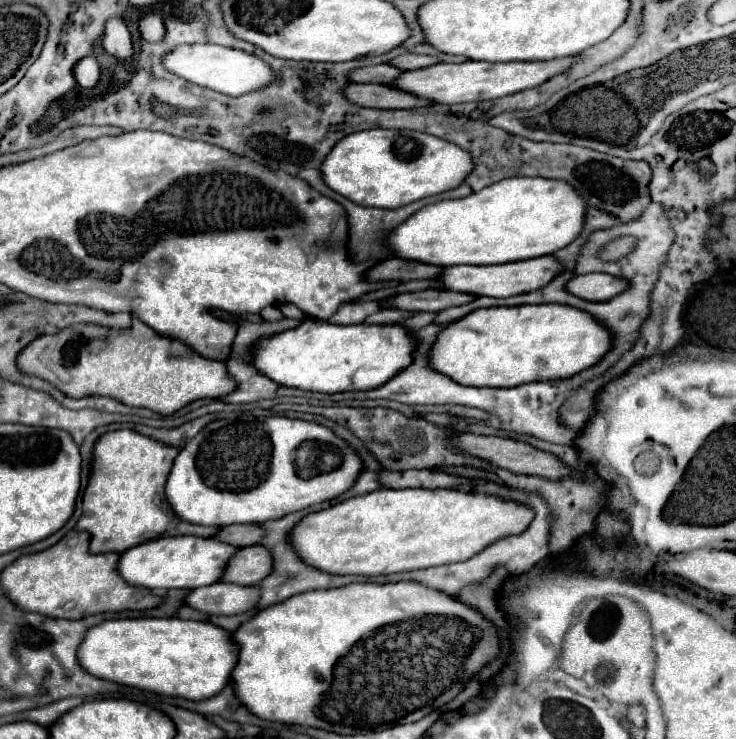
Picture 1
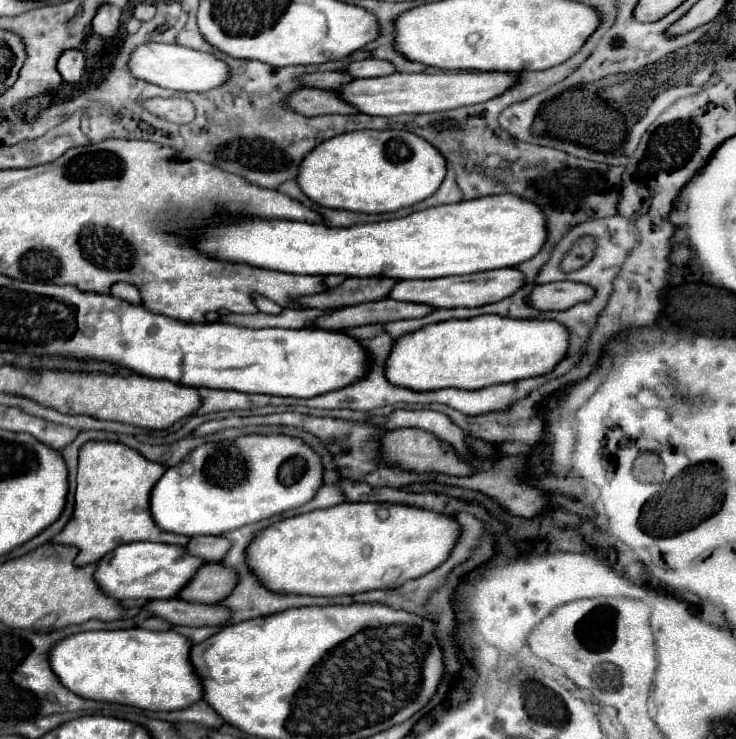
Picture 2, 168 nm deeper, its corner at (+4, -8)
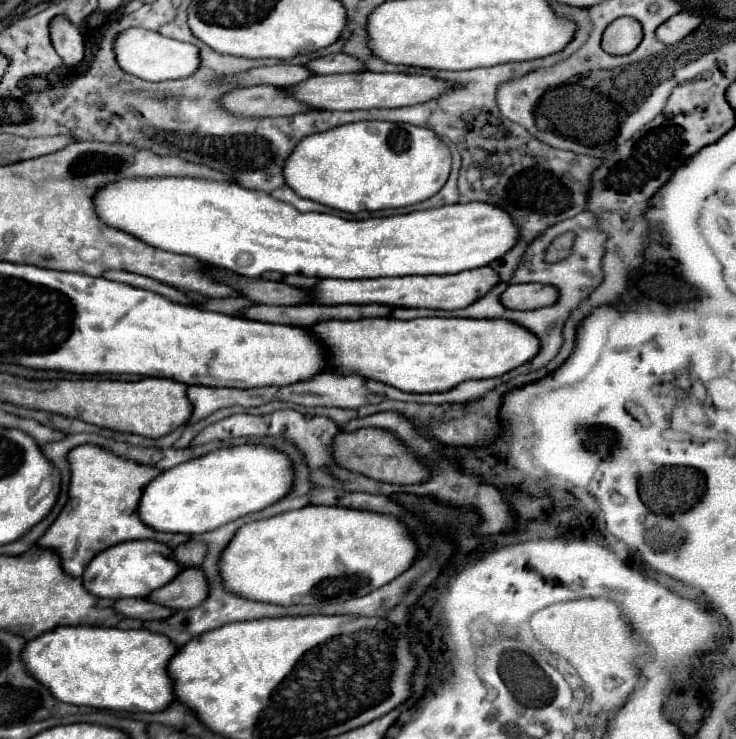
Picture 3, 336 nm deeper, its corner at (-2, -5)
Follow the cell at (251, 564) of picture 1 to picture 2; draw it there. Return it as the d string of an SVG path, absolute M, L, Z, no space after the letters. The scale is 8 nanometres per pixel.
M204 564L198 574L188 582L188 586L178 594L188 602L202 602L202 604L218 604L232 592L236 586L236 572L232 568L224 568L224 564Z

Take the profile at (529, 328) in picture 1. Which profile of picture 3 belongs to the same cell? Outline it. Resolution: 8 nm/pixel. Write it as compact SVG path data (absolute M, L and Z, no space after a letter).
M372 317L370 321L322 321L322 325L312 325L310 331L314 337L318 337L318 341L326 341L326 349L334 353L334 365L330 365L330 371L340 375L368 377L408 393L438 393L448 391L468 379L500 377L530 361L538 353L538 337L504 319L422 317L400 321L394 317Z

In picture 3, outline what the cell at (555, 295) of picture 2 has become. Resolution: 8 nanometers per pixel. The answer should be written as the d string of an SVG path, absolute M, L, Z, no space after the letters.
M524 283L524 285L508 285L500 295L500 301L506 309L540 309L552 305L558 299L558 289L540 283Z

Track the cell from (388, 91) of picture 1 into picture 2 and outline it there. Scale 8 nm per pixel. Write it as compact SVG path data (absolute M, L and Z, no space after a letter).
M300 88L288 98L288 106L304 116L320 114L358 114L358 108L340 98L336 90Z

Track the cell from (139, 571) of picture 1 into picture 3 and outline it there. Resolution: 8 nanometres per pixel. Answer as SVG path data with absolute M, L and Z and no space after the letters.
M126 541L118 543L94 557L82 575L86 591L102 599L120 599L120 595L148 597L154 589L172 581L182 567L174 561L172 549L158 541Z

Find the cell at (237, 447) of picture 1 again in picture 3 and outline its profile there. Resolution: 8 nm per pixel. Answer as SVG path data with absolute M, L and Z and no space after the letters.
M264 445L216 449L194 461L176 465L170 471L162 471L144 489L138 515L150 529L198 535L276 503L290 493L292 483L292 463L276 449Z

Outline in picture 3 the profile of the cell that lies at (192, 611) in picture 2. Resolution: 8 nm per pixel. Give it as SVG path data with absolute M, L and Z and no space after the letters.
M118 599L112 609L124 617L140 619L140 621L150 621L150 619L166 619L172 615L170 609L160 607L156 603L150 603L146 599Z

